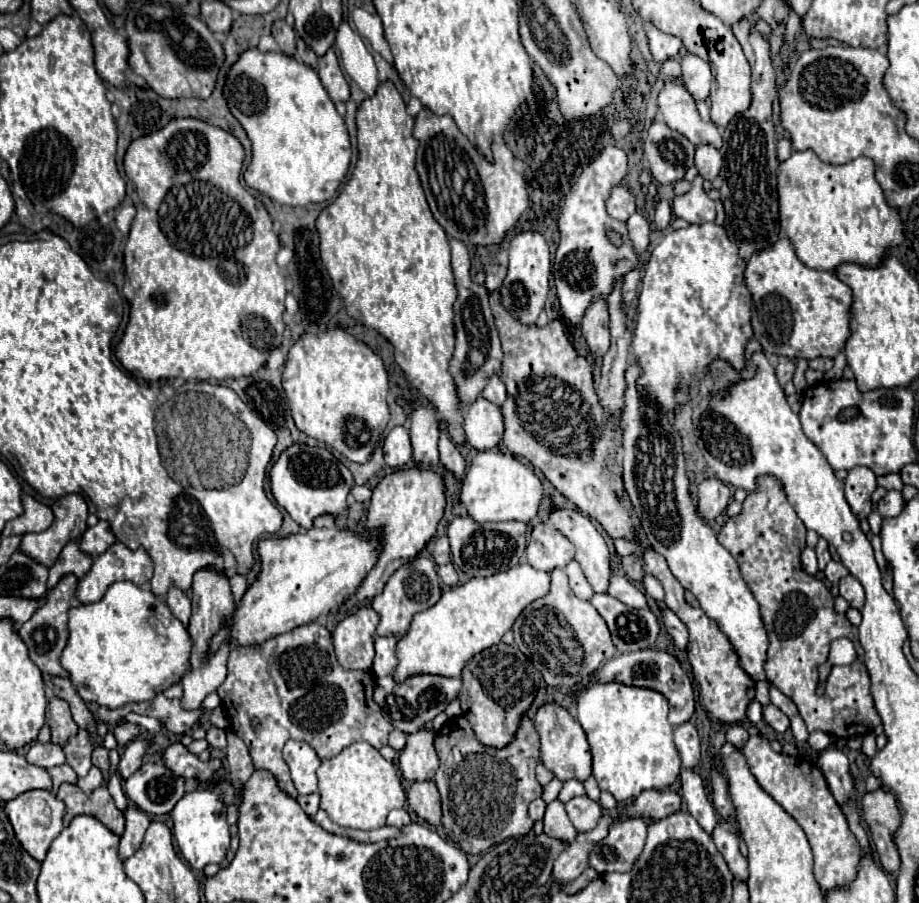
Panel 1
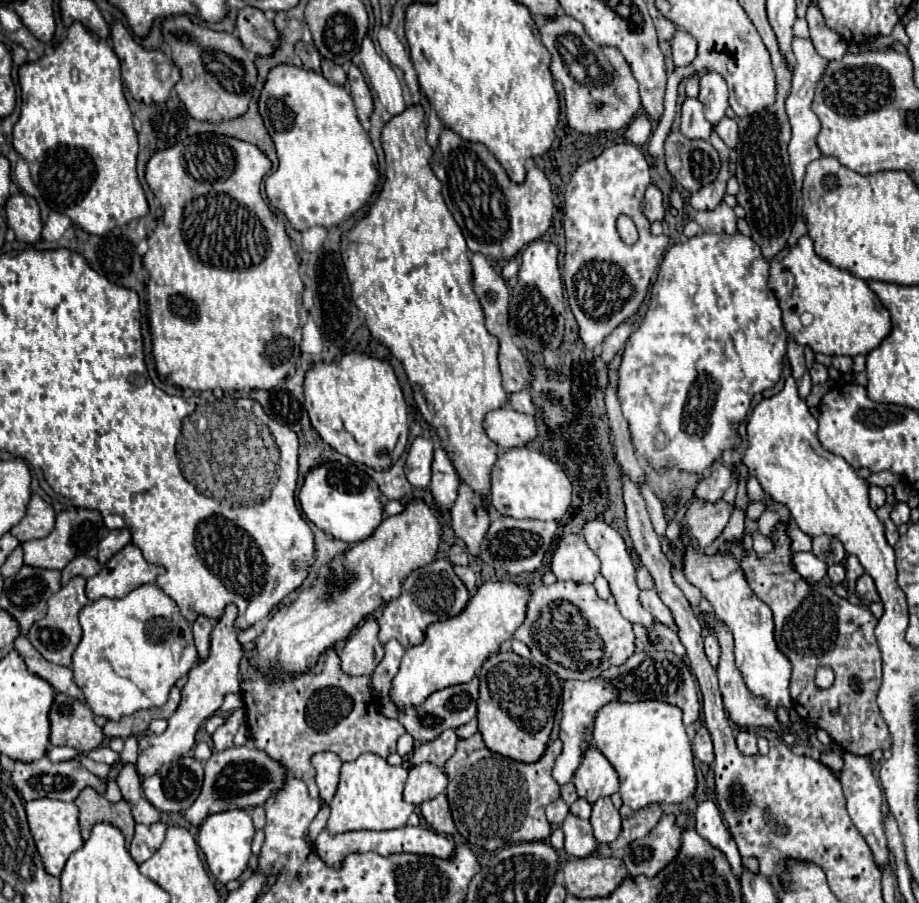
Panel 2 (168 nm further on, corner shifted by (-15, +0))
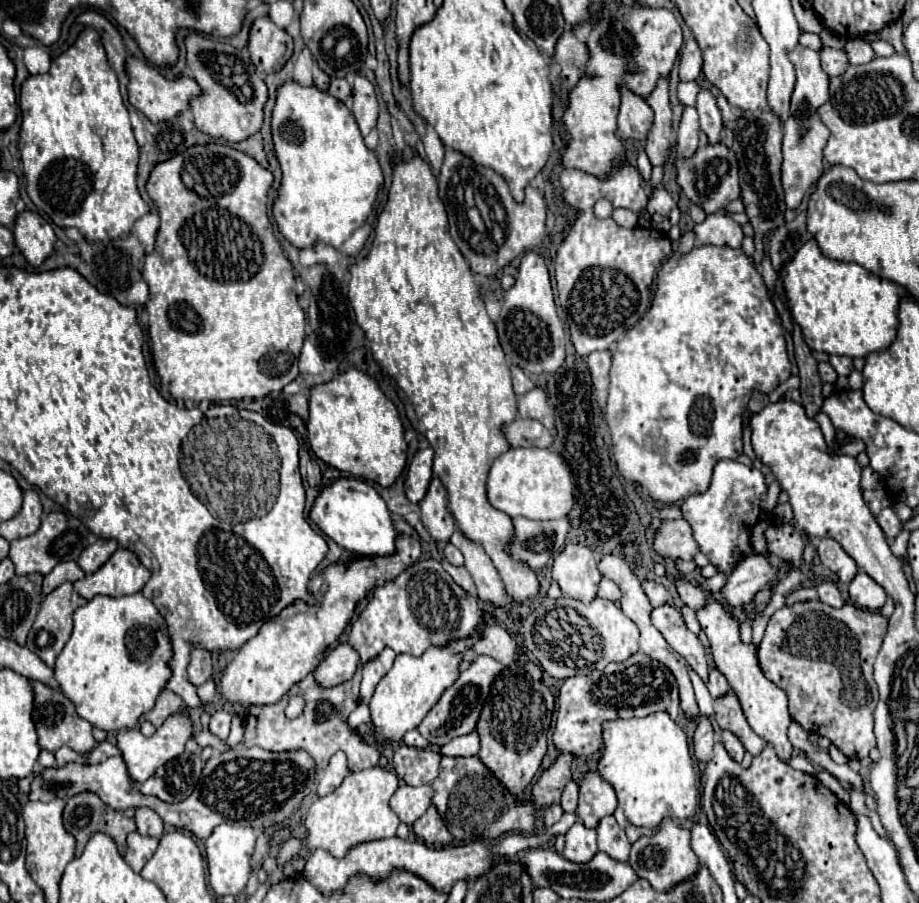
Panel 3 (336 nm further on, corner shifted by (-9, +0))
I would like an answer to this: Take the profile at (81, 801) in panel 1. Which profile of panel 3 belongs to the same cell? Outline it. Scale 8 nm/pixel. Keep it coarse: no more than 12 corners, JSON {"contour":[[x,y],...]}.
{"contour":[[94,792],[68,798],[64,828],[76,856],[96,832],[120,854],[134,820],[106,806]]}

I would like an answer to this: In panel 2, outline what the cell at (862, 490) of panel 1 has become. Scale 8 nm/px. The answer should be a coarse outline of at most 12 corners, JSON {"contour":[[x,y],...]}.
{"contour":[[870,486],[870,506],[876,510],[886,502],[886,492],[880,486]]}

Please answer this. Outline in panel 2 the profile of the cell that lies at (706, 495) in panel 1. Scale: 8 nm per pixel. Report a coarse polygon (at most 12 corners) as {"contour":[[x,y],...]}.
{"contour":[[694,500],[684,522],[700,548],[724,530],[734,506]]}

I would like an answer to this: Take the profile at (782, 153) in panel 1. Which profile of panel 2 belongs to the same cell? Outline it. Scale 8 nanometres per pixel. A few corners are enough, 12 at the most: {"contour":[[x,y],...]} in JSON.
{"contour":[[794,38],[792,88],[786,112],[794,184],[822,156],[816,146],[820,122],[810,104],[828,60],[810,38]]}

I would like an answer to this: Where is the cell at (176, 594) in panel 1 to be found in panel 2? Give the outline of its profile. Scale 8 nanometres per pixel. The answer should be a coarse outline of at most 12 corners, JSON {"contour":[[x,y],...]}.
{"contour":[[206,616],[192,622],[198,656],[206,658],[212,622]]}

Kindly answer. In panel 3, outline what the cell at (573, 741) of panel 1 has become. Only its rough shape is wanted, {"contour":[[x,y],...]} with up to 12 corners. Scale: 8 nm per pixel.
{"contour":[[600,774],[580,782],[578,818],[596,828],[618,808],[614,788]]}

